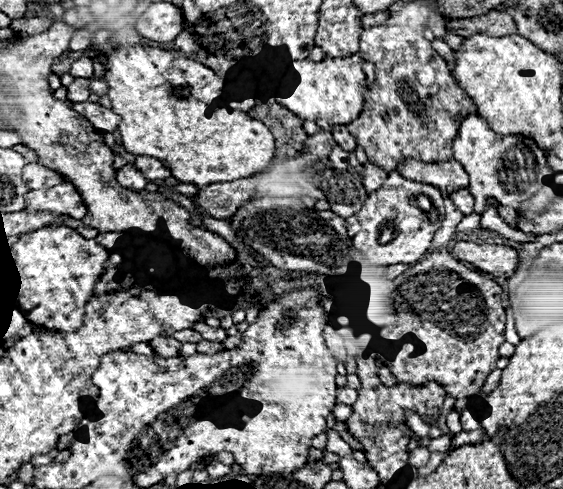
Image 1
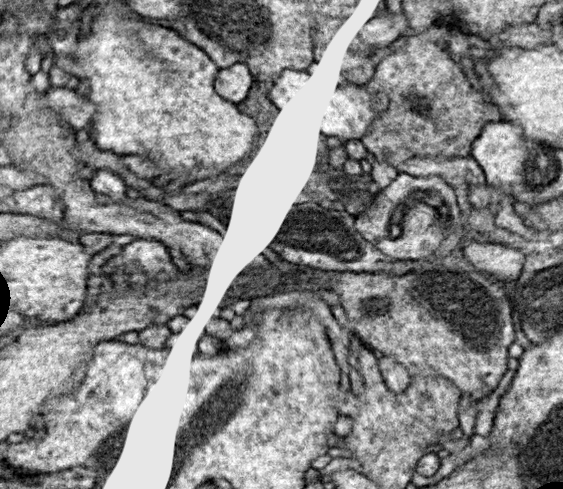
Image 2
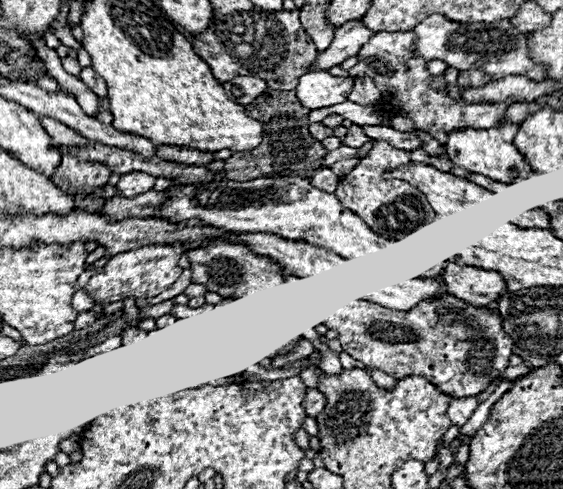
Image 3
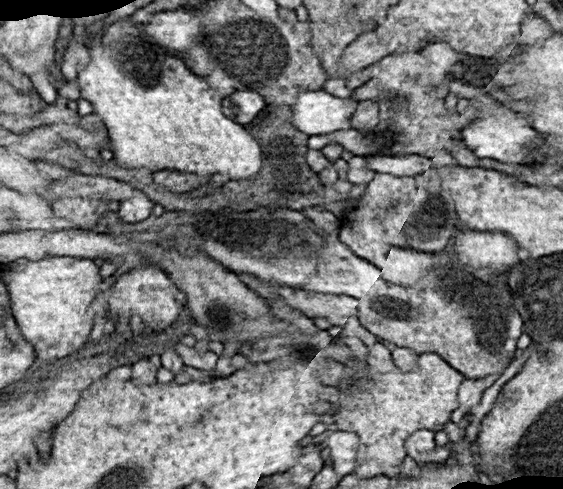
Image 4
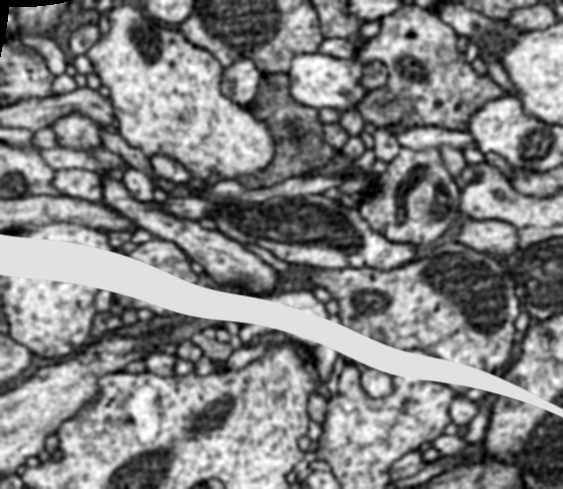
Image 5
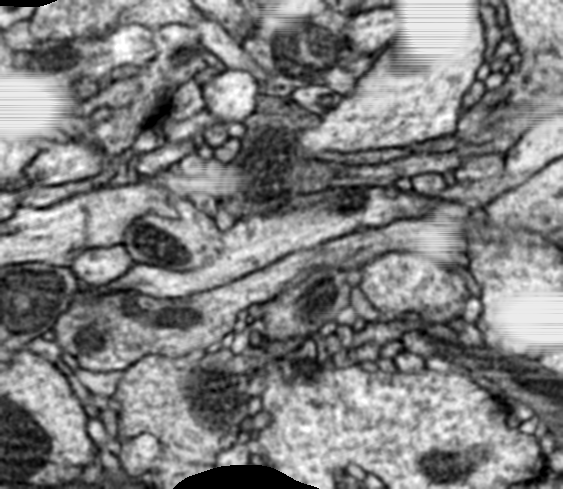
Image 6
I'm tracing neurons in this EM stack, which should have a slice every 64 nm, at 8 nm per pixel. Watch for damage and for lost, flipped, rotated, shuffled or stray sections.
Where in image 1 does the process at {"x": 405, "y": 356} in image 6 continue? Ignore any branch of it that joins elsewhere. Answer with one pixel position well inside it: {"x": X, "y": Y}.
{"x": 166, "y": 348}

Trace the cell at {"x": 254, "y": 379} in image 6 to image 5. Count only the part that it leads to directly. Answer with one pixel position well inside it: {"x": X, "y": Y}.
{"x": 319, "y": 407}

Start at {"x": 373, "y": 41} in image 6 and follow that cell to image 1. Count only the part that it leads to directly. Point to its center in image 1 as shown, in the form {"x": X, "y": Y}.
{"x": 162, "y": 23}

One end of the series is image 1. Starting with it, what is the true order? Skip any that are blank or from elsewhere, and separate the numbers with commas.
1, 2, 5, 4, 3, 6

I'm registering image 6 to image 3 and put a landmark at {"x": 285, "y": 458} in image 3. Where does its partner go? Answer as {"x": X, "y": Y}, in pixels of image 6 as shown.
{"x": 271, "y": 445}

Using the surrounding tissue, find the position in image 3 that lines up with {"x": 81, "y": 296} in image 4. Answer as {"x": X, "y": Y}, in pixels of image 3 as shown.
{"x": 65, "y": 288}

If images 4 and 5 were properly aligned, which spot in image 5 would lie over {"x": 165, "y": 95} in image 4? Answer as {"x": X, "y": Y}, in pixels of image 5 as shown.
{"x": 165, "y": 71}

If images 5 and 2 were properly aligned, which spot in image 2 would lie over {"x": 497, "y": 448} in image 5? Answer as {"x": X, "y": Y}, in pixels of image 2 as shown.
{"x": 498, "y": 453}

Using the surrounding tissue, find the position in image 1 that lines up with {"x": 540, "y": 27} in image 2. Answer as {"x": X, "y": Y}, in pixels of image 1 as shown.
{"x": 516, "y": 18}

